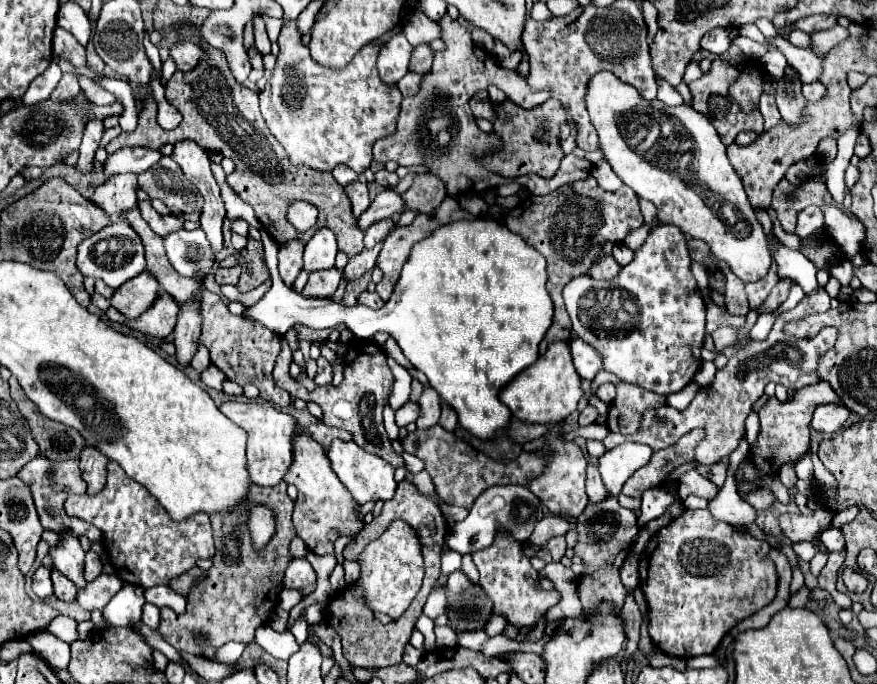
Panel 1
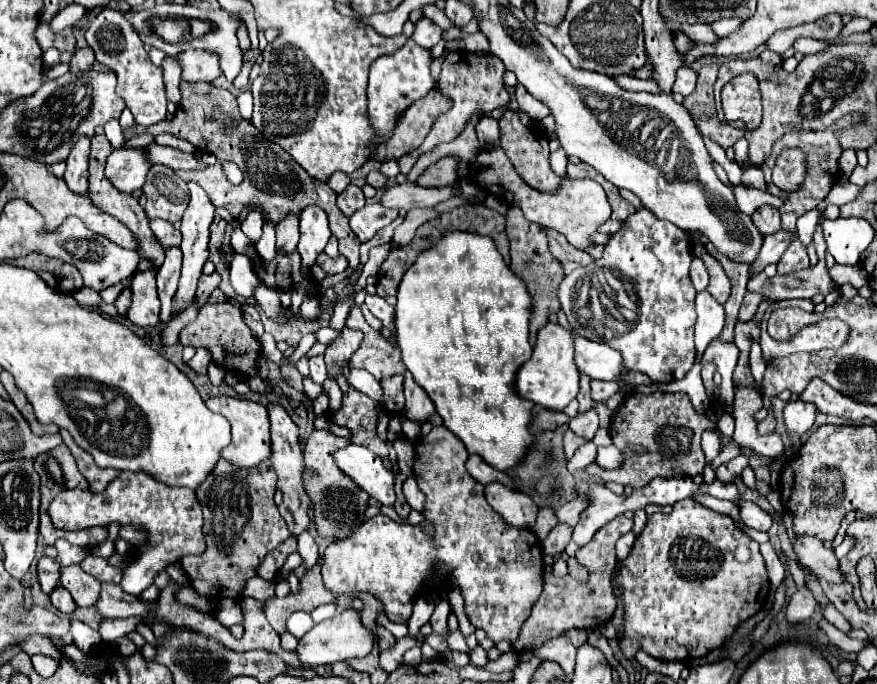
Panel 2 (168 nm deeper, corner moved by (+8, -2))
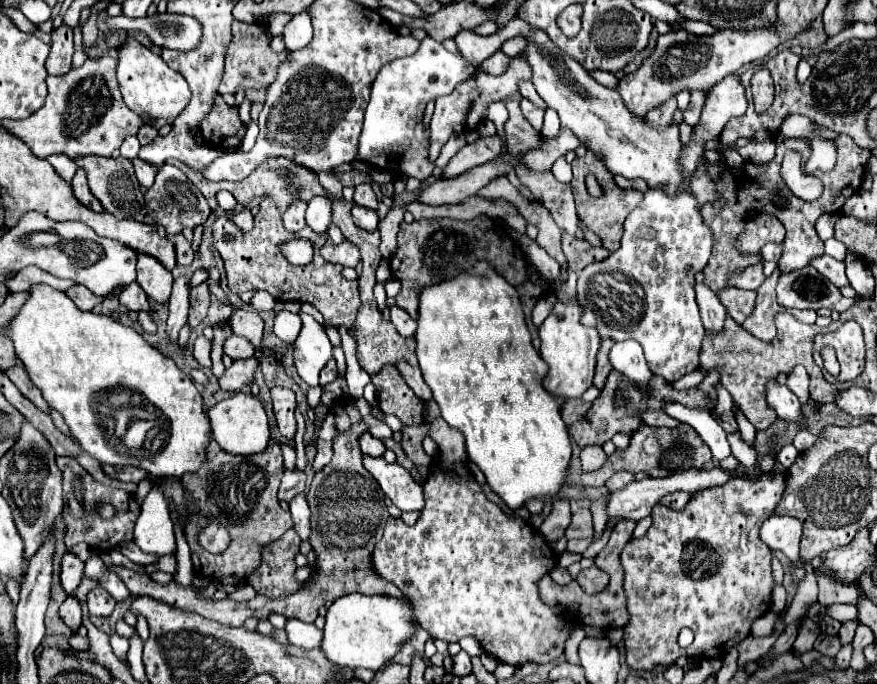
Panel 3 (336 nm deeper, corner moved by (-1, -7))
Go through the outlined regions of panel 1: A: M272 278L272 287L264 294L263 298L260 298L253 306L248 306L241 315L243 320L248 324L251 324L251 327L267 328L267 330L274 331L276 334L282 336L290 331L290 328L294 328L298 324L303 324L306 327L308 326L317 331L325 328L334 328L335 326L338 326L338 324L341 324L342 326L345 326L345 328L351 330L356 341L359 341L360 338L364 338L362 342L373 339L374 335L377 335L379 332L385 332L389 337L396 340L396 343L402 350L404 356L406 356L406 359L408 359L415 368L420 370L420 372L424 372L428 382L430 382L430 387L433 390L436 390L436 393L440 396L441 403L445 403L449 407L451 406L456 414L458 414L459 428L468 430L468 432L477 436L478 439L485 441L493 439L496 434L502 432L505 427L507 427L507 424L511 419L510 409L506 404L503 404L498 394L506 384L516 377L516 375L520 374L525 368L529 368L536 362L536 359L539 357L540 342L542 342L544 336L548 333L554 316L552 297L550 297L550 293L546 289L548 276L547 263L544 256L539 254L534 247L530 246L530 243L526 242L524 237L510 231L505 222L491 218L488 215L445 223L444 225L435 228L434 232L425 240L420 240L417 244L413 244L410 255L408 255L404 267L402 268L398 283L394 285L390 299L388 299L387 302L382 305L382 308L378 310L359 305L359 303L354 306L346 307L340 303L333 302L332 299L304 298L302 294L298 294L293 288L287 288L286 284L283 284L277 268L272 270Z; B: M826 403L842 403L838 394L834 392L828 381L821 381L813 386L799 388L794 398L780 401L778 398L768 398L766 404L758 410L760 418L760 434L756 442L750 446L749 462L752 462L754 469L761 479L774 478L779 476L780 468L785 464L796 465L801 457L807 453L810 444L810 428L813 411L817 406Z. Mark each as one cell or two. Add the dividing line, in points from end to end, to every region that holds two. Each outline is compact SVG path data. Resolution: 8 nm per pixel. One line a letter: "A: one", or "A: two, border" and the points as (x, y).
A: one
B: one

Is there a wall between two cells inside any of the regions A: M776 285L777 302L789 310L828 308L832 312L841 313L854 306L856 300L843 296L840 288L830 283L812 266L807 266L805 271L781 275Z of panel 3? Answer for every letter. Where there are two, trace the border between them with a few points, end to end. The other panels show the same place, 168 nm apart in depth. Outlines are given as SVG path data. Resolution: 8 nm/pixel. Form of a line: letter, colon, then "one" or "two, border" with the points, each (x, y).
A: one

